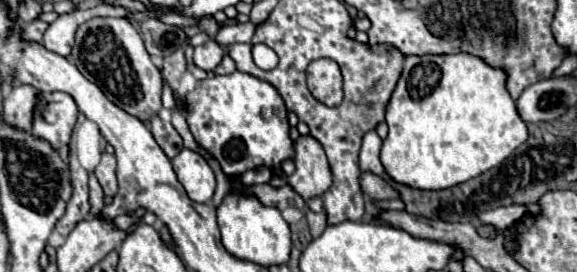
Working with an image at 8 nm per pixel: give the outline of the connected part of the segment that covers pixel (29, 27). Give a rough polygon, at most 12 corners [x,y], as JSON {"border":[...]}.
{"border":[[41,19],[23,25],[23,37],[41,41],[49,23]]}

